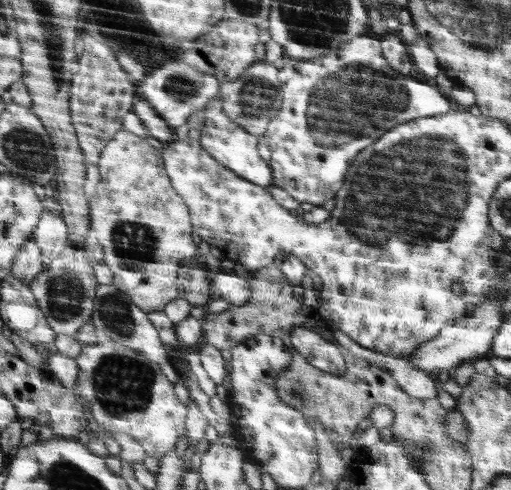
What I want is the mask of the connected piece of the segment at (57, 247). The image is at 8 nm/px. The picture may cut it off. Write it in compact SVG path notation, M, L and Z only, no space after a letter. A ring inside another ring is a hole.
M56 212L43 213L42 220L35 229L35 240L45 258L57 256L63 252L70 242L69 231L65 221Z

